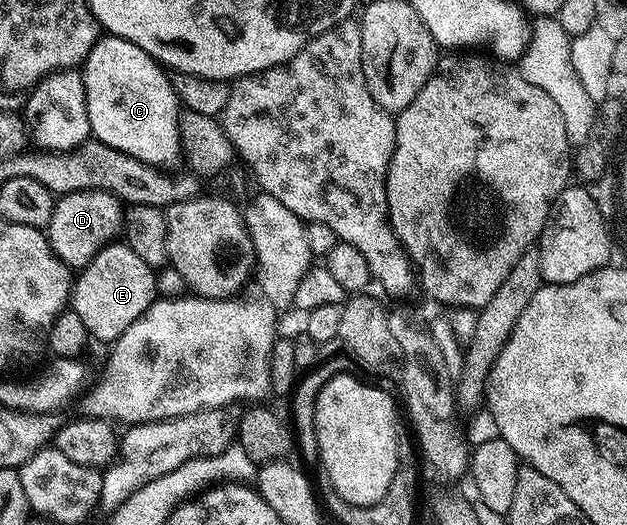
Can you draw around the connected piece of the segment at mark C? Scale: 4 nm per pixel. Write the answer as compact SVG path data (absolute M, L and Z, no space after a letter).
M102 35L86 56L81 74L93 140L103 141L108 147L116 147L116 151L124 151L124 155L132 155L149 165L170 167L174 160L179 160L182 151L178 130L180 102L171 74L153 57L136 47L136 43L128 43L128 39Z

